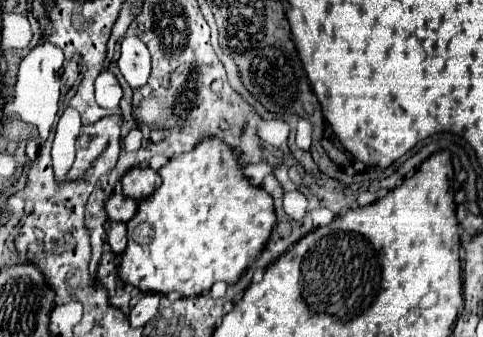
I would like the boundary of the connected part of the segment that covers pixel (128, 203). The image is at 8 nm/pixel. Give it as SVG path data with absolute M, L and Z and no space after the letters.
M113 193L107 201L105 201L105 211L107 211L107 217L111 221L121 221L121 223L127 223L135 211L137 211L137 201L121 195L121 193Z

